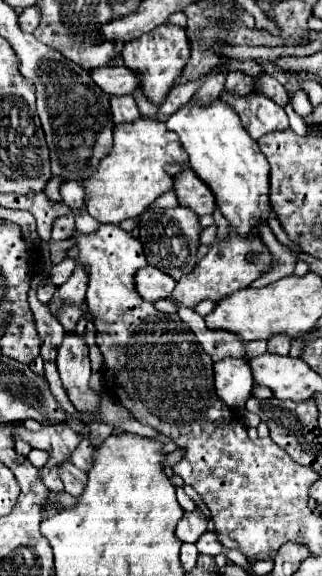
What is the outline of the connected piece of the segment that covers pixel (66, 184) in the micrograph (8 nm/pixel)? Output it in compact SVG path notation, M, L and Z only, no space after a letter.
M63 181L61 199L69 209L79 209L85 199L85 189L83 189L81 181Z

